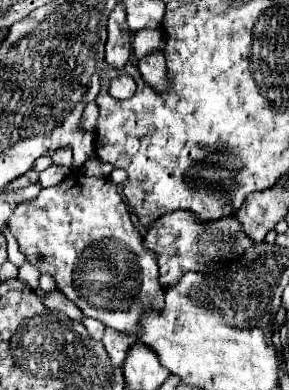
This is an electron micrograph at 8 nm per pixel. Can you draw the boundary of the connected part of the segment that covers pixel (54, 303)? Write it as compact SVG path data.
M50 292L46 298L44 298L44 304L48 306L48 308L52 308L52 310L60 310L60 312L66 312L68 314L68 318L72 318L72 320L76 320L76 322L82 322L84 320L84 316L80 314L80 308L76 308L72 302L68 302L66 298L64 298L64 294L62 292Z

